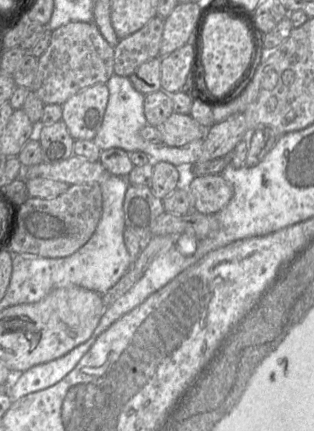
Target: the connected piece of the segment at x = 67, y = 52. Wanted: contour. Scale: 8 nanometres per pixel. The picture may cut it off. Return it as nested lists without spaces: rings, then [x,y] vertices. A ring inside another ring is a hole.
[[[69,22],[55,29],[46,51],[38,58],[36,76],[30,89],[44,104],[63,105],[72,95],[94,84],[106,84],[114,74],[114,48],[108,44],[94,22]]]

